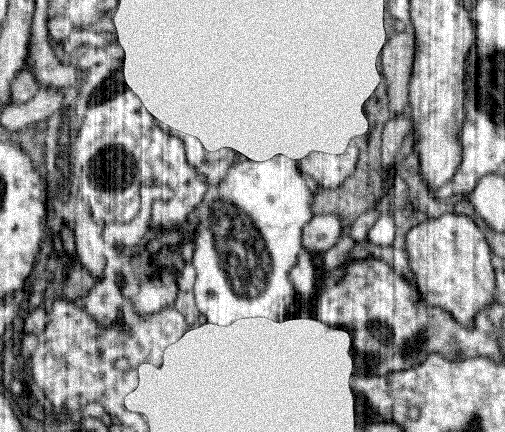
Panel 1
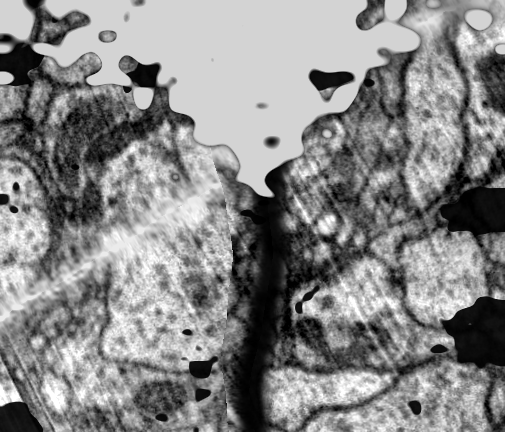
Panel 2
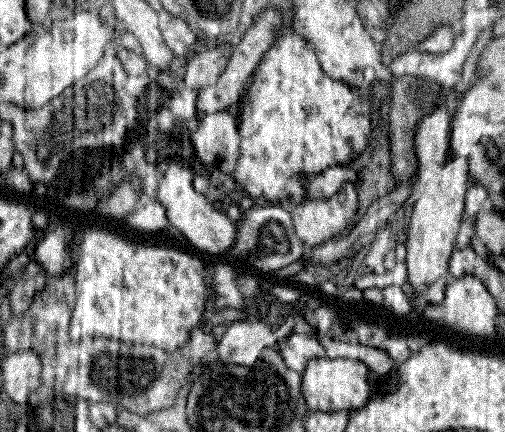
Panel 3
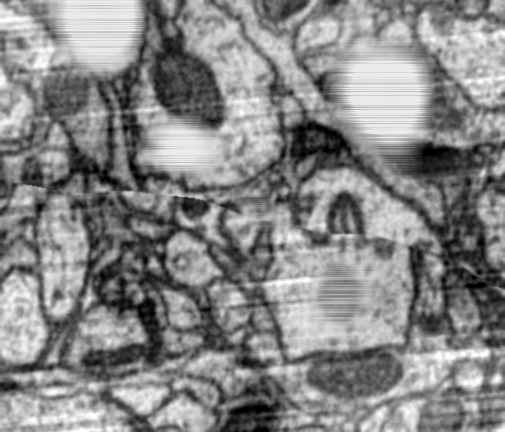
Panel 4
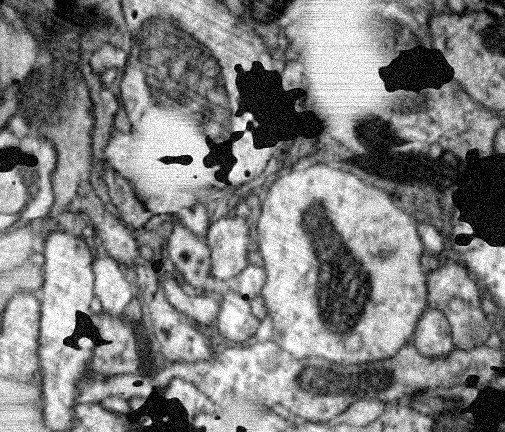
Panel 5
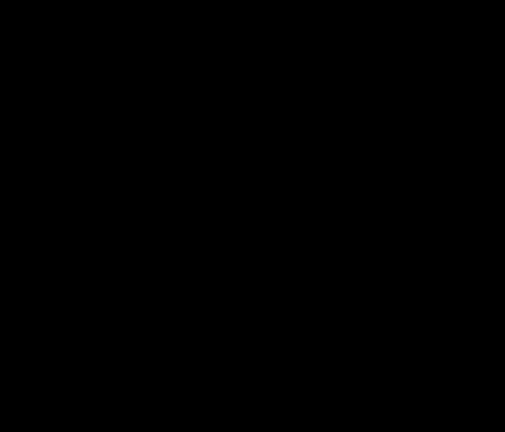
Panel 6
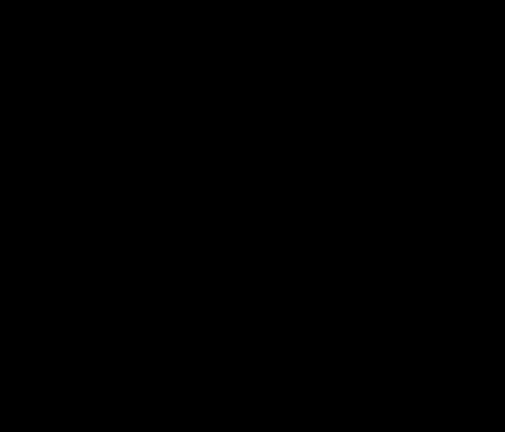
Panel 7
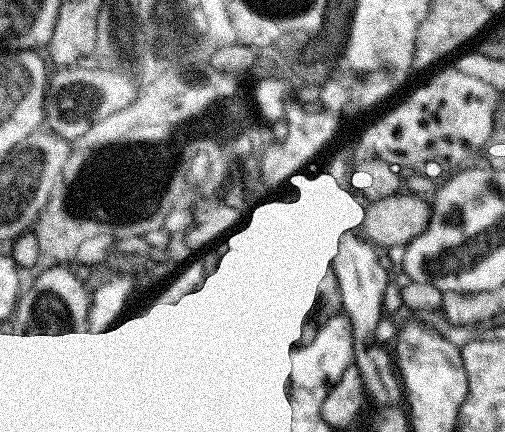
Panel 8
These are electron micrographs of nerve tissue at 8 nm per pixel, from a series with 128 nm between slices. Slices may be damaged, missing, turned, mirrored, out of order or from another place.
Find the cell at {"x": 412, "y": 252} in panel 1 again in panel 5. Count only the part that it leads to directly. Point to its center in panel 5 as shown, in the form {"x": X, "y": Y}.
{"x": 14, "y": 356}

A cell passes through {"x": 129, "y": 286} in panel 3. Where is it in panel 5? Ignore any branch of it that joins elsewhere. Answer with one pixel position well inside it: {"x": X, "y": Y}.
{"x": 352, "y": 295}

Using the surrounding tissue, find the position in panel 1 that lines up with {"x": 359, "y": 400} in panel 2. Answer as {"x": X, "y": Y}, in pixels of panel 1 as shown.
{"x": 382, "y": 407}

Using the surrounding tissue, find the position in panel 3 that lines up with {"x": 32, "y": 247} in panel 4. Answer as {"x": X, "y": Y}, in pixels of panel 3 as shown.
{"x": 458, "y": 270}

